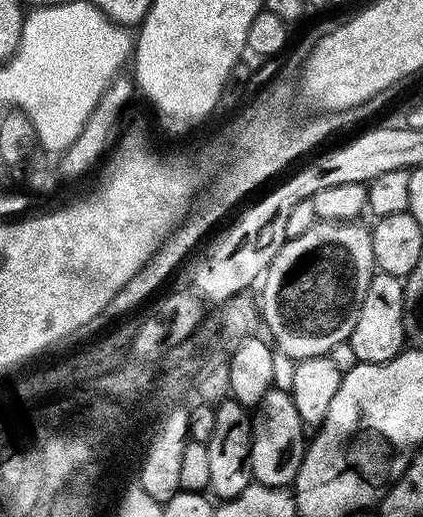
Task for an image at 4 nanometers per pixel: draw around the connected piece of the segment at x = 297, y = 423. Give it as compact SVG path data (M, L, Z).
M275 388L268 390L266 396L262 396L260 405L255 407L252 420L252 447L250 448L251 477L262 486L291 487L298 476L298 468L302 468L305 449L306 427L302 424L302 416L298 416L298 408L294 408L294 400L291 393Z

